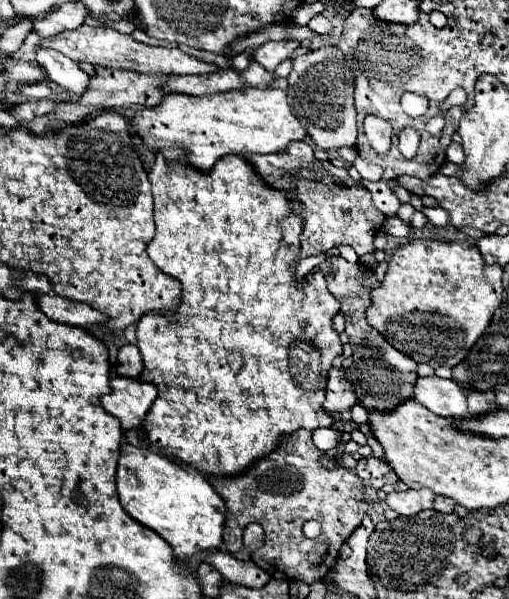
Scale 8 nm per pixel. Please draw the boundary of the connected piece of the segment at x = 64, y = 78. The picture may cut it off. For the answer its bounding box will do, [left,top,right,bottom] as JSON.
[38,47,90,93]

